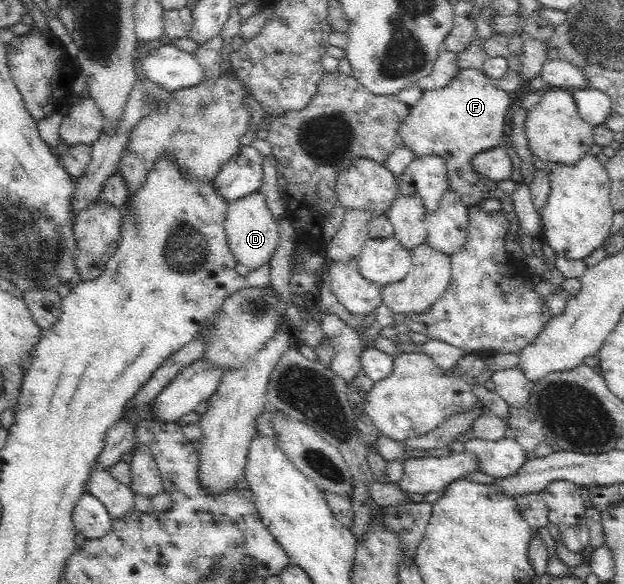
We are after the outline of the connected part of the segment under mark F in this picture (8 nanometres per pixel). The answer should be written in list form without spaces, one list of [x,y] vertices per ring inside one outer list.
[[[461,69],[446,87],[423,92],[420,101],[400,123],[398,140],[415,157],[439,155],[447,166],[448,190],[457,193],[468,207],[486,199],[501,199],[503,195],[497,183],[476,173],[470,161],[479,153],[502,146],[508,132],[512,102],[513,94],[496,86],[482,69]]]

